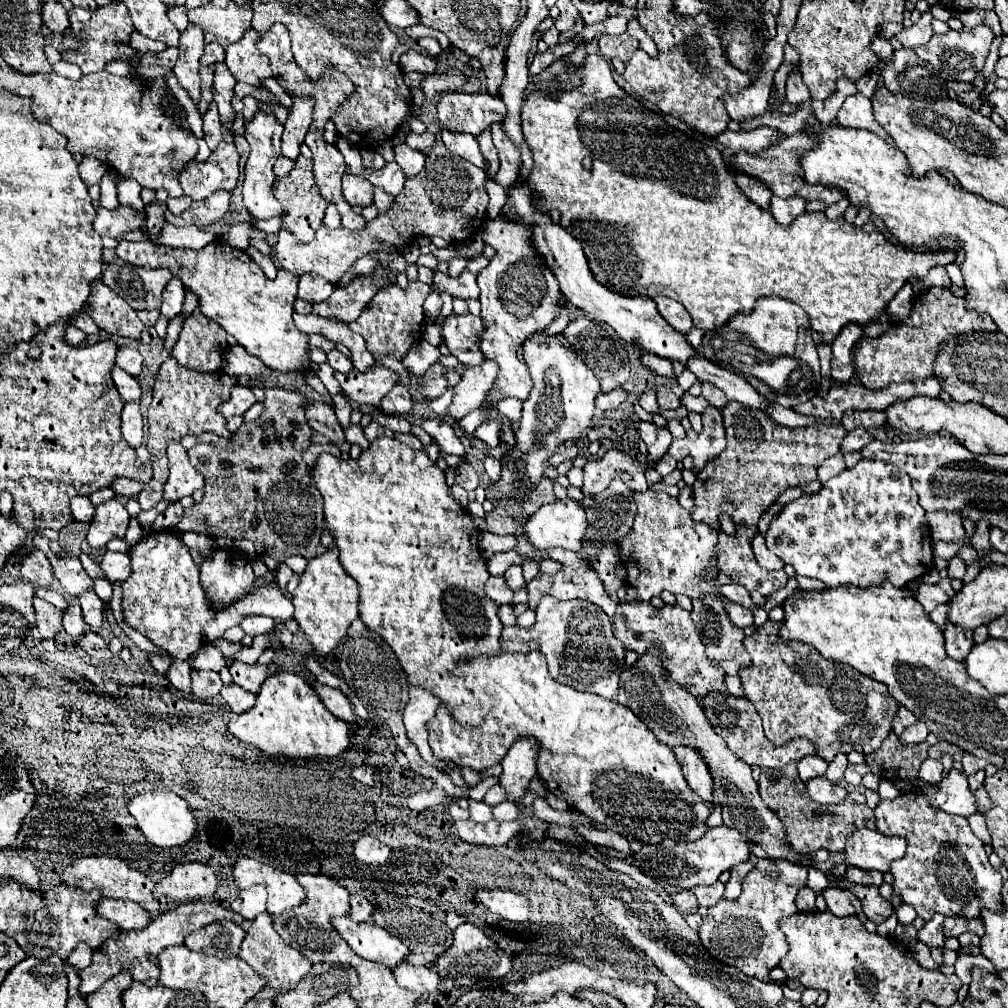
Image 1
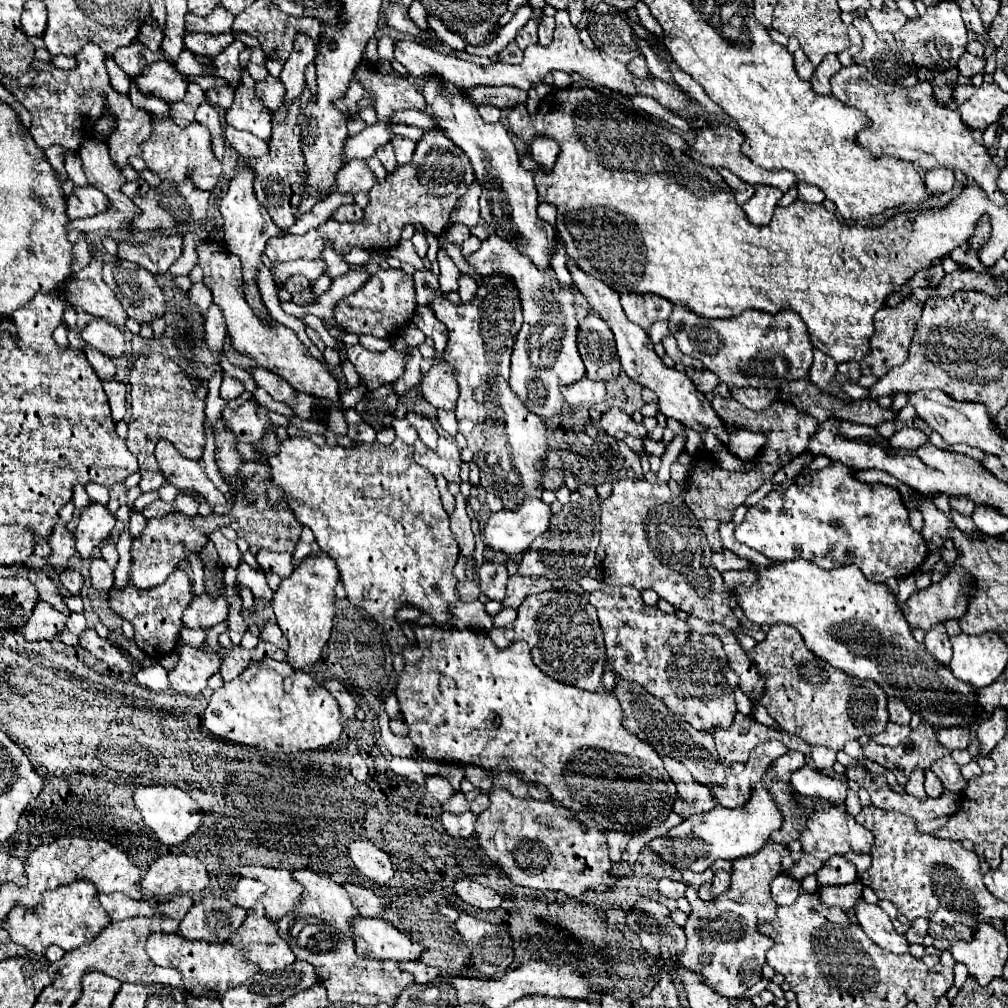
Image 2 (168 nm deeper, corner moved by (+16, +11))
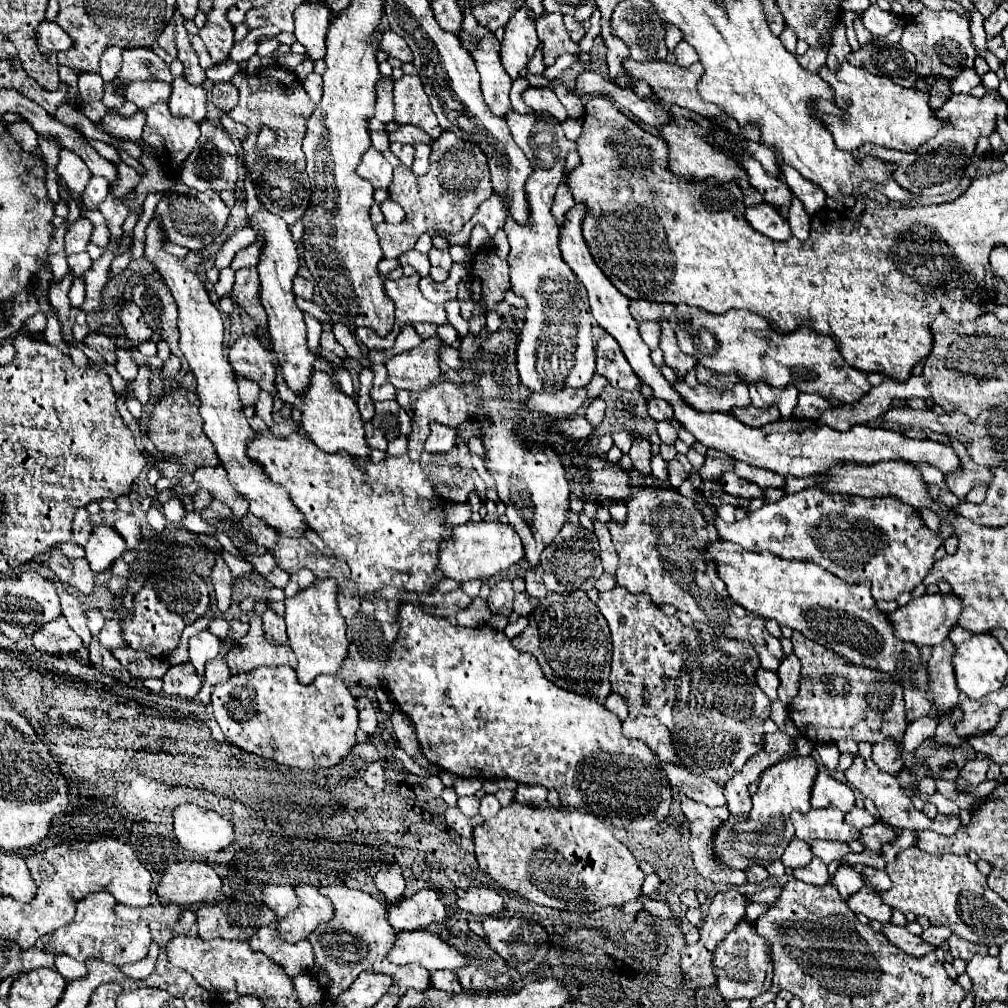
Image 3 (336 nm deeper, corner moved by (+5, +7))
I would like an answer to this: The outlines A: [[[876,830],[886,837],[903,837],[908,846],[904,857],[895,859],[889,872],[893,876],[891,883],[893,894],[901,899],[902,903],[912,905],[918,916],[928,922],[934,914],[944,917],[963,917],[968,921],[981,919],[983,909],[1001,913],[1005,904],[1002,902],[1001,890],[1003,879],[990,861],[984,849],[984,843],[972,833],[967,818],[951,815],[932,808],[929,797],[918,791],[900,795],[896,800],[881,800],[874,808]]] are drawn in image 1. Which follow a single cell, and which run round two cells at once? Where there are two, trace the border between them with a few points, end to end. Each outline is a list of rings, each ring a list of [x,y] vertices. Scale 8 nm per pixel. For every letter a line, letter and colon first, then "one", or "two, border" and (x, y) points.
A: one

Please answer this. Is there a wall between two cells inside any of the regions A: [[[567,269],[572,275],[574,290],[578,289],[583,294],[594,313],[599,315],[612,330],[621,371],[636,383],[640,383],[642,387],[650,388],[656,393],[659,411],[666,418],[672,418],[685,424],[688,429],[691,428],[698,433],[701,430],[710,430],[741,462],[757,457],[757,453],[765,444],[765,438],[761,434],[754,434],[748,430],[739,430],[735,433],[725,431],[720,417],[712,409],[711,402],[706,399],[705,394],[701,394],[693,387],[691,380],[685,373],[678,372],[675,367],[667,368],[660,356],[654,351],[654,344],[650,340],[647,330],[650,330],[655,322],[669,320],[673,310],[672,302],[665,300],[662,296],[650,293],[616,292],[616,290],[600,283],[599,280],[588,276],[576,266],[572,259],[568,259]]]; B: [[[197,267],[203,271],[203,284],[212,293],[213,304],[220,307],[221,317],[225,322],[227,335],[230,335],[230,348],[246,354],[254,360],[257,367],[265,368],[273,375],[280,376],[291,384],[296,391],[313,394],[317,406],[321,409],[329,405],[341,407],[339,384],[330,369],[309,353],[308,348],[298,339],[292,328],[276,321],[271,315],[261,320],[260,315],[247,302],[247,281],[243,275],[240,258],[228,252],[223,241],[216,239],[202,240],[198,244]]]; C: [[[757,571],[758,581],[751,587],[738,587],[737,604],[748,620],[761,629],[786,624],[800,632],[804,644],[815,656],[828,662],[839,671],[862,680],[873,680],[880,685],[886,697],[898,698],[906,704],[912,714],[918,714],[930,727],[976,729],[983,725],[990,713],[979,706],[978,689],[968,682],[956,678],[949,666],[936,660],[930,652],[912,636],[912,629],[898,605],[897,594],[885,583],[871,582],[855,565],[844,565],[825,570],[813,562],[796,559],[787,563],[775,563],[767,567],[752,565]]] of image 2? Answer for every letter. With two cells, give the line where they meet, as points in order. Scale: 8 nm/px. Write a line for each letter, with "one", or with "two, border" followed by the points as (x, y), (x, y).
A: two, border (621, 293), (620, 305), (625, 315), (646, 330)
B: one
C: one

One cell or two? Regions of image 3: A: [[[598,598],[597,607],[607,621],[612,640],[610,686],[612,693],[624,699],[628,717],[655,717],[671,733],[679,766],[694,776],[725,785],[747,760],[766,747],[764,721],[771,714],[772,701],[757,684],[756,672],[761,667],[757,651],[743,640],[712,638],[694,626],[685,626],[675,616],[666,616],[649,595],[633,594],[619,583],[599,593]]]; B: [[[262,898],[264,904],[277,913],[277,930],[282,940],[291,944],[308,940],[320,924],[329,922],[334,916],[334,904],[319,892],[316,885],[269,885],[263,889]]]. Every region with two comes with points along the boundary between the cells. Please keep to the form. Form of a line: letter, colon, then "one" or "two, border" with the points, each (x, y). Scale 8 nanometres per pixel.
A: one
B: two, border (294, 885), (293, 889), (297, 894), (300, 905), (296, 910), (278, 917)

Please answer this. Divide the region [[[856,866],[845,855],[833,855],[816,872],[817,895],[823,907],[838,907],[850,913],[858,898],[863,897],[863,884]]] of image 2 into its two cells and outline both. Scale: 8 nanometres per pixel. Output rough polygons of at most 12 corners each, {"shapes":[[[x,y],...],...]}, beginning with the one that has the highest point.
{"shapes":[[[833,855],[816,872],[819,886],[859,881],[845,855]],[[861,881],[839,887],[819,886],[823,907],[848,914],[863,897]]]}

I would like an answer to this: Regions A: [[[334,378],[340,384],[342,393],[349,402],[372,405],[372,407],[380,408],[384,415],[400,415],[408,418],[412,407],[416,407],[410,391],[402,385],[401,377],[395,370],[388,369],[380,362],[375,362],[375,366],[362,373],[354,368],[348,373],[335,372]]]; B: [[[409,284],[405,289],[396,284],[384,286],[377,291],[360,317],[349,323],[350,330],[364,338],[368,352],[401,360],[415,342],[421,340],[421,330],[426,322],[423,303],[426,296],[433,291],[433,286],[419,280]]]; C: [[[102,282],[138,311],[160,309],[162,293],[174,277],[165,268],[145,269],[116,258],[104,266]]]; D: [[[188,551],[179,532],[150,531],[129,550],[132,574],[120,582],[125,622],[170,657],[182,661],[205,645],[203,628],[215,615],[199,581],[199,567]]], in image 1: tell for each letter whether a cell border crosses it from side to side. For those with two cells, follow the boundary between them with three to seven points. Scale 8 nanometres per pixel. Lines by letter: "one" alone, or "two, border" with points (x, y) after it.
A: two, border (402, 386), (395, 385), (381, 399), (379, 407)
B: one
C: one
D: one

